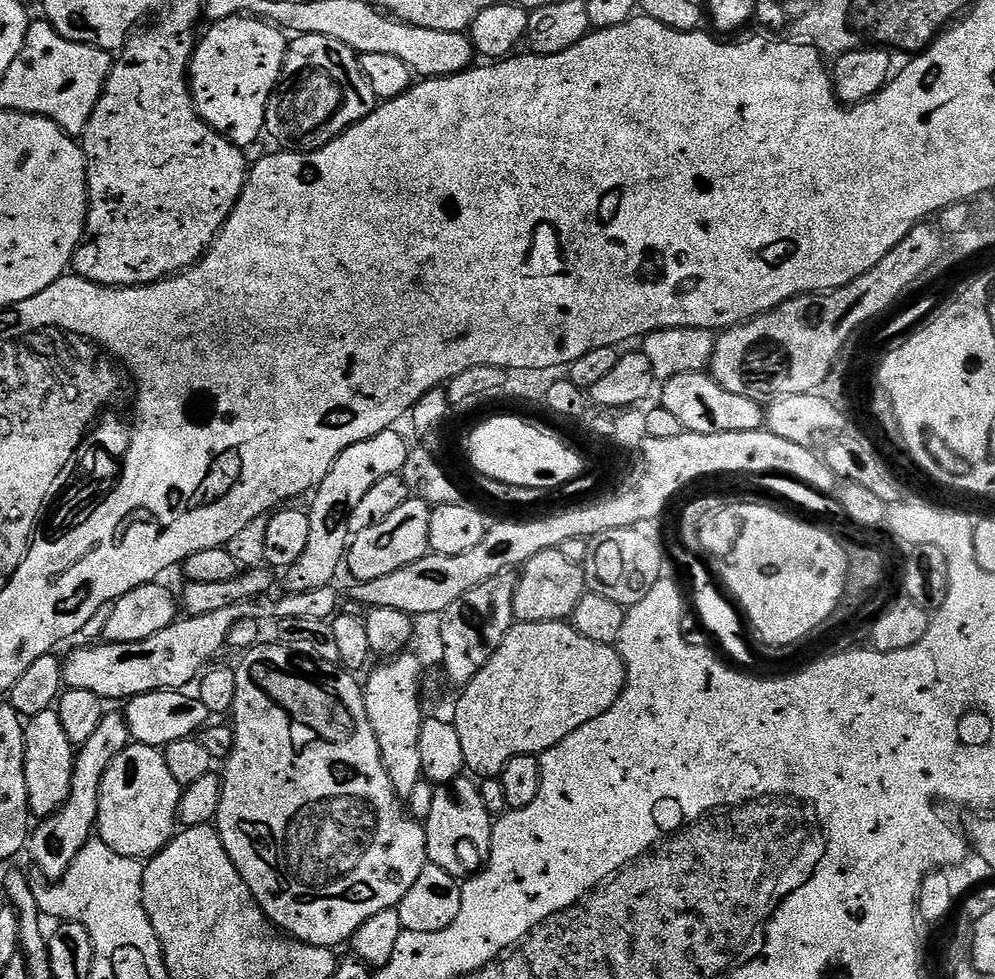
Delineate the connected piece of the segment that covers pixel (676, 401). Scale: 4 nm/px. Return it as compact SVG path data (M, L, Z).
M707 371L677 374L663 381L659 392L659 407L670 410L670 413L681 422L685 432L694 434L759 432L766 424L766 408L761 401L742 398L742 394L730 394L730 390L723 388Z

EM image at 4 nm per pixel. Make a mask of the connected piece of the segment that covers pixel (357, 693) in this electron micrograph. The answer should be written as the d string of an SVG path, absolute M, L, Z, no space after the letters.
M261 642L255 648L247 649L241 656L244 657L241 658L240 664L235 665L238 694L234 698L230 713L230 720L234 725L232 752L222 764L222 802L218 806L214 826L220 832L222 846L226 846L226 854L230 854L246 886L250 886L254 898L260 903L260 909L281 932L301 940L304 944L313 944L319 948L335 949L336 944L347 945L368 919L384 910L397 907L406 890L410 890L410 886L418 882L418 874L422 874L424 867L430 863L424 824L411 820L404 813L405 801L401 800L394 790L390 774L386 774L386 766L382 766L378 738L374 738L374 726L370 726L370 718L366 718L361 681L356 681L352 677L355 675L349 669L339 663L331 664L305 656L279 642Z

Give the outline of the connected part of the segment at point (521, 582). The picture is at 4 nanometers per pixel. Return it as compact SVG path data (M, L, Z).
M559 548L542 550L542 554L534 554L534 558L527 560L519 573L514 594L514 617L522 624L567 621L585 591L581 565L570 562L570 558L566 558L566 554L562 554Z

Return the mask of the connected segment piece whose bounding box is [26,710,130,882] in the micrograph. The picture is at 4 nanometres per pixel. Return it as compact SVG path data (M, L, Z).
M105 711L102 722L98 722L98 730L90 738L86 738L84 744L79 745L76 752L76 761L72 771L70 782L70 794L66 802L53 816L45 816L39 821L40 824L31 829L26 845L26 856L32 859L32 864L37 868L43 879L51 882L61 880L70 870L74 858L87 846L88 841L93 839L94 829L97 827L98 802L100 801L100 787L102 778L114 762L118 754L128 747L130 737L128 723L124 721L123 711Z

